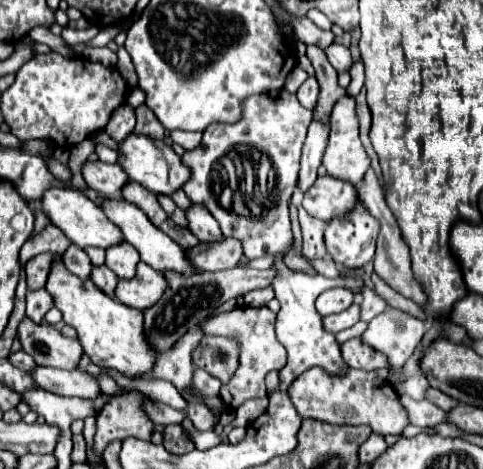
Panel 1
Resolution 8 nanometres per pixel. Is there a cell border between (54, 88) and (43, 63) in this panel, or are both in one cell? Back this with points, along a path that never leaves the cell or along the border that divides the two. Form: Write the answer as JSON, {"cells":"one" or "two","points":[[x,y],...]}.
{"cells":"one","points":[[48,76]]}

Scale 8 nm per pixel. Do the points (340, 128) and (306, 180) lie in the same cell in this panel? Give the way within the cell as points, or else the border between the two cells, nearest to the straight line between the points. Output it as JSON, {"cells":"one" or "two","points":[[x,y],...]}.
{"cells":"two","points":[[322,165],[322,159],[327,147],[327,142],[330,134],[329,124]]}

